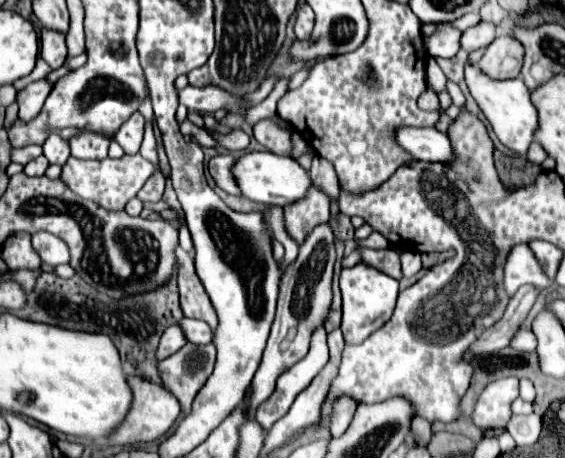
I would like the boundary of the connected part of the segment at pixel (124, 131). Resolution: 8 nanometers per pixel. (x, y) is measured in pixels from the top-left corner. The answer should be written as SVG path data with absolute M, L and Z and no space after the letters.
M134 113L116 133L116 141L120 143L120 147L124 149L126 155L136 155L144 137L144 117L140 113Z

